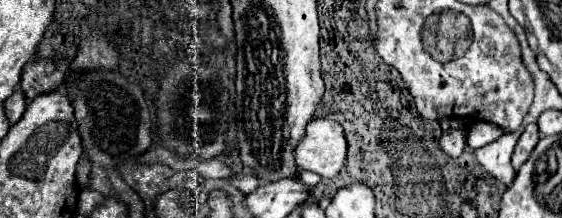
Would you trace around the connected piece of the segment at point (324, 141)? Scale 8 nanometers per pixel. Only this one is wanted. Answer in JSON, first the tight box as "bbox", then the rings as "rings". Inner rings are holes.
{"bbox":[294,120,346,178],"rings":[[[312,120],[306,126],[306,136],[294,150],[294,160],[302,170],[334,178],[346,164],[346,146],[344,130],[338,122]]]}

